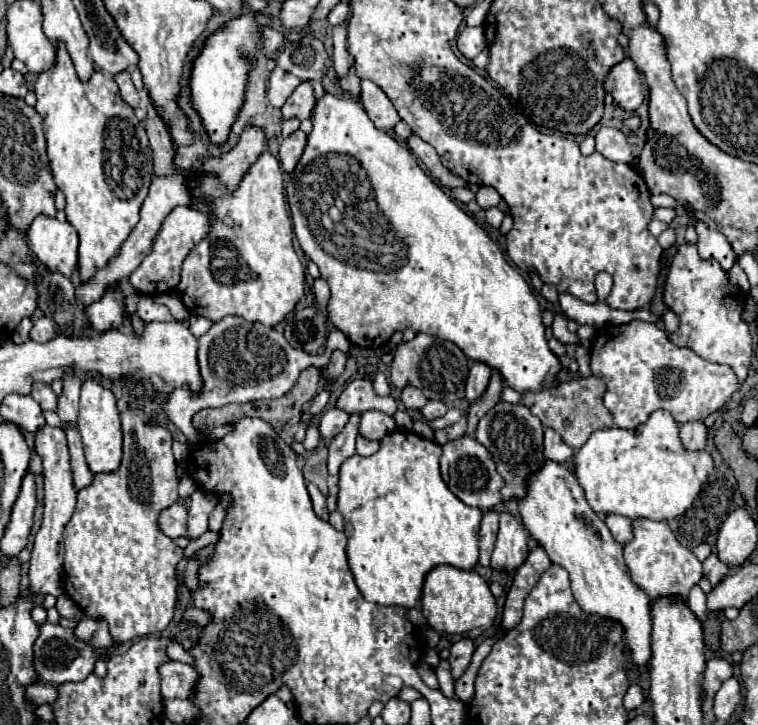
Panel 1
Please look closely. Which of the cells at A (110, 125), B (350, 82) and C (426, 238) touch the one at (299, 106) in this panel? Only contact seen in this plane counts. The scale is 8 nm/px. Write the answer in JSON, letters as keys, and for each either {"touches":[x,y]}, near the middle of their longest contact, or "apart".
{"A":"apart","B":"apart","C":{"touches":[313,109]}}

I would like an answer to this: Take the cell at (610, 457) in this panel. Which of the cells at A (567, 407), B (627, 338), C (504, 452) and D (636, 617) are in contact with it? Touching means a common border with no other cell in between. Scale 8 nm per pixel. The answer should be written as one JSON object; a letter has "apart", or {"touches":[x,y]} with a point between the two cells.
{"A":{"touches":[590,436]},"B":{"touches":[647,419]},"C":"apart","D":{"touches":[585,495]}}

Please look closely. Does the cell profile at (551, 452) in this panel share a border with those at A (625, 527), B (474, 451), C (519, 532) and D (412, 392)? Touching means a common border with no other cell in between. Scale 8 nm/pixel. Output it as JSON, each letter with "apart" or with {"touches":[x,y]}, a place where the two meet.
{"A":"apart","B":"apart","C":"apart","D":"apart"}

